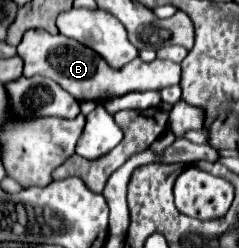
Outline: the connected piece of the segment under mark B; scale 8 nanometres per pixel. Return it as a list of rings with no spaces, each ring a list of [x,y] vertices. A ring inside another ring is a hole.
[[[26,30],[22,42],[18,44],[18,56],[24,60],[24,76],[48,76],[58,82],[64,90],[68,90],[78,102],[96,100],[106,102],[110,98],[124,96],[128,92],[144,92],[144,90],[160,90],[166,86],[174,86],[180,82],[180,64],[170,60],[154,60],[142,62],[134,58],[130,64],[122,68],[112,68],[100,58],[94,50],[82,46],[80,42],[66,38],[62,34],[48,34],[46,30]]]

